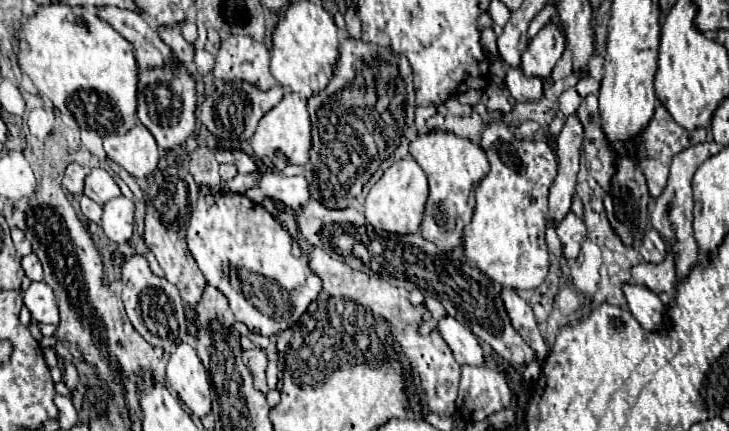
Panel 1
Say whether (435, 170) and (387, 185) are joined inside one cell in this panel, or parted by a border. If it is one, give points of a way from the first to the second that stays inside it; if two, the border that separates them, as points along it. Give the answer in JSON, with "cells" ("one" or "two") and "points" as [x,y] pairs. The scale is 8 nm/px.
{"cells":"two","points":[[410,155],[414,157],[414,160],[418,162],[420,168],[426,173],[429,186],[428,199],[426,200],[419,233]]}

